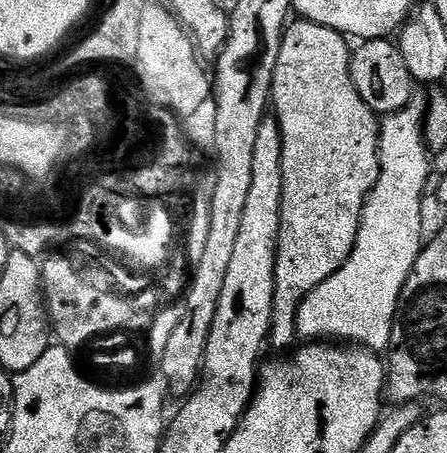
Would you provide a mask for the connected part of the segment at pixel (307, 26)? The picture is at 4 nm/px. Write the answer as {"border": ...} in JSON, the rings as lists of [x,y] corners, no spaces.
{"border":[[[292,20],[283,30],[281,51],[277,55],[277,67],[273,71],[270,104],[273,106],[274,118],[279,122],[283,140],[281,227],[275,256],[275,290],[269,334],[270,348],[279,349],[275,351],[287,351],[296,344],[297,311],[301,303],[349,259],[357,243],[357,231],[367,197],[373,192],[379,179],[381,121],[367,106],[365,99],[361,99],[353,83],[353,49],[347,45],[350,45],[348,38],[329,27],[321,27],[321,23]]]}

